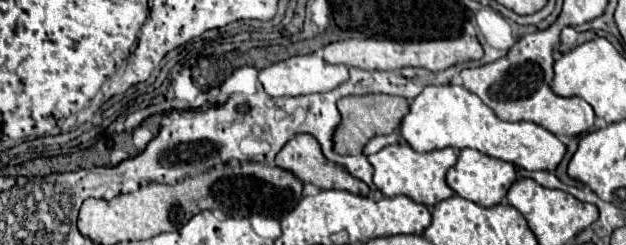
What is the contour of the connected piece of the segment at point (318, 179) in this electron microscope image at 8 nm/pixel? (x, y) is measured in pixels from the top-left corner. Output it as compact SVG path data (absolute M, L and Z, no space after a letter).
M297 134L293 136L277 154L275 164L293 172L299 180L303 180L305 184L315 184L319 188L337 188L337 190L347 190L359 196L369 196L369 186L365 182L361 182L359 178L351 176L345 168L341 168L339 164L327 160L321 152L321 144L311 136L311 134Z

